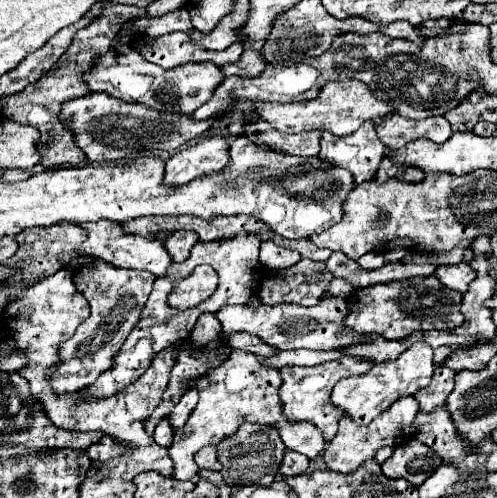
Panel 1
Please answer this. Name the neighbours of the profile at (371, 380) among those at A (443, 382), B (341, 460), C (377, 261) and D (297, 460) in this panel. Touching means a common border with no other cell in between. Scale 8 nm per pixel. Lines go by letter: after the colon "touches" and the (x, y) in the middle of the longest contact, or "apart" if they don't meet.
A: touches (428, 383)
B: touches (379, 414)
C: apart
D: apart

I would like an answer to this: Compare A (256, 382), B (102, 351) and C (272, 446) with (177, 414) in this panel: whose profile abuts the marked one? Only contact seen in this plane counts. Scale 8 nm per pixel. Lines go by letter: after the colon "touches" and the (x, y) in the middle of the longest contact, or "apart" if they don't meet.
A: touches (193, 408)
B: apart
C: apart

